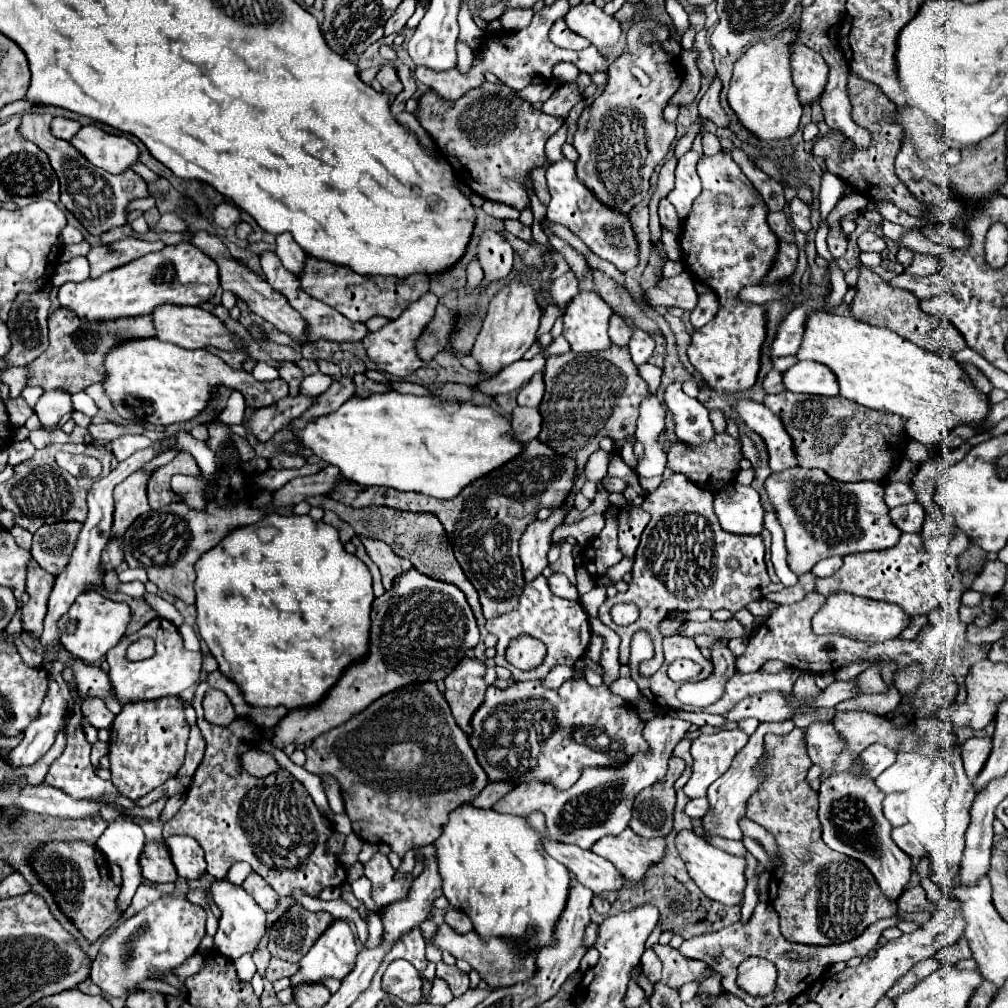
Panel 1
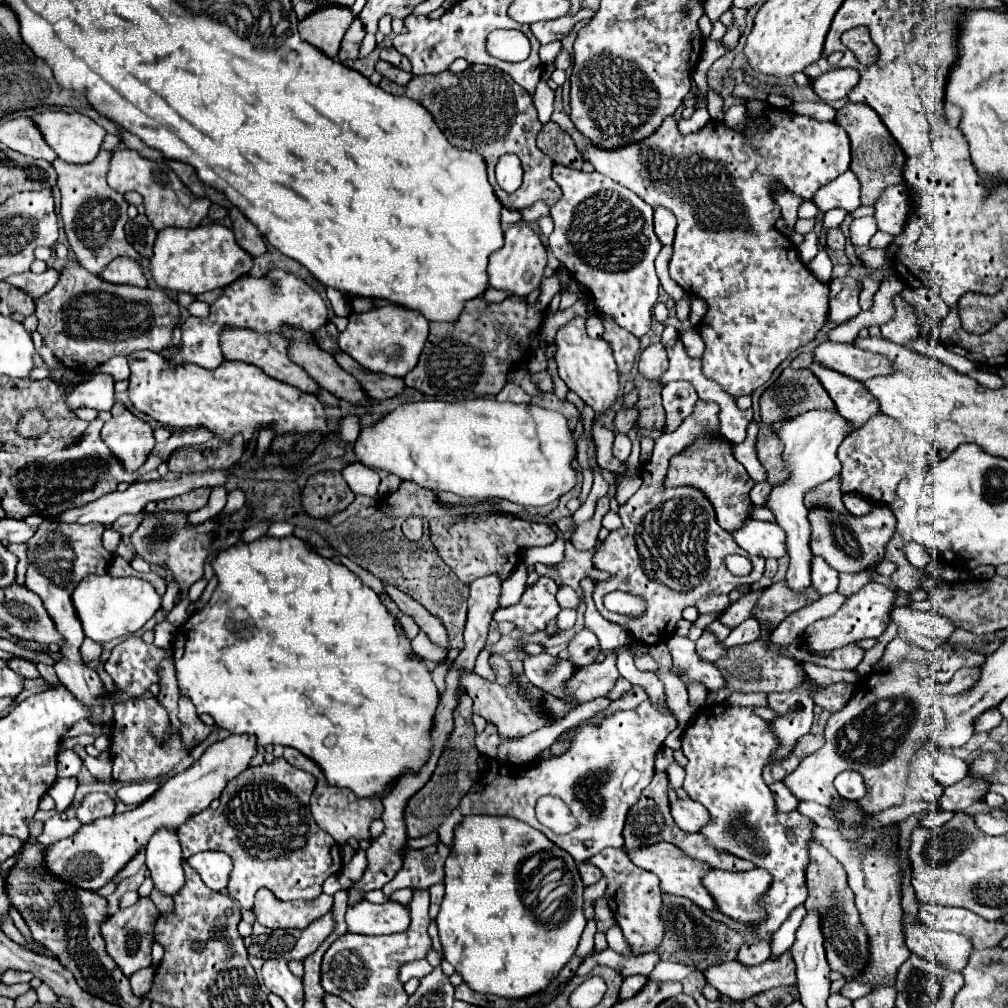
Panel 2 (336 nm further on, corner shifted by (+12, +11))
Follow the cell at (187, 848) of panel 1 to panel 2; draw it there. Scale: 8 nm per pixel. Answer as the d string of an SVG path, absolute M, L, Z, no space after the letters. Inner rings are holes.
M200 852L186 862L202 876L208 888L214 892L226 890L232 872L232 860L224 852Z

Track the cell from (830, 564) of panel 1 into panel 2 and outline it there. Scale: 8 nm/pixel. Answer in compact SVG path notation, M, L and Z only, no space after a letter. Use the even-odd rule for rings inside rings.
M818 556L812 558L812 588L820 596L836 592L838 588L838 574L832 572L832 568L828 568L828 564L824 564Z

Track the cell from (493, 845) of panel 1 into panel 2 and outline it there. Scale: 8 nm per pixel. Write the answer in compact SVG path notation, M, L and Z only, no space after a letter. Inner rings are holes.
M468 816L468 824L454 832L454 848L444 870L446 894L436 922L444 958L462 980L478 994L494 994L506 1000L544 992L574 956L586 926L584 884L572 856L556 848L542 832L518 820ZM554 870L558 884L572 884L572 890L566 884L566 900L560 908L566 916L556 916L556 926L538 918L538 892Z

